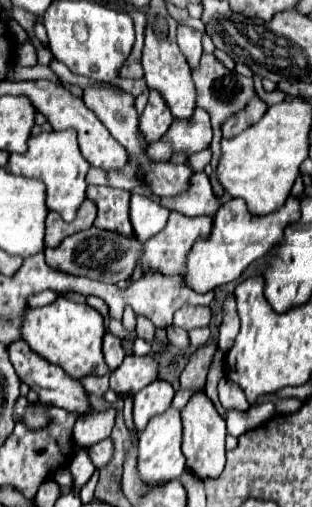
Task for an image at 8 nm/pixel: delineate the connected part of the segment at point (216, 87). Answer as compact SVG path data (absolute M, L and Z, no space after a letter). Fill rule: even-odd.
M203 54L199 66L193 68L191 74L193 74L195 88L197 88L197 106L203 108L203 110L207 110L209 116L211 116L211 122L213 122L213 142L211 142L212 159L210 162L213 172L209 178L213 186L214 194L222 199L224 190L217 180L217 164L221 156L221 130L219 130L219 126L223 124L225 118L237 114L255 96L255 88L253 88L253 80L251 78L245 78L245 76L239 76L237 72L227 70L213 54Z

